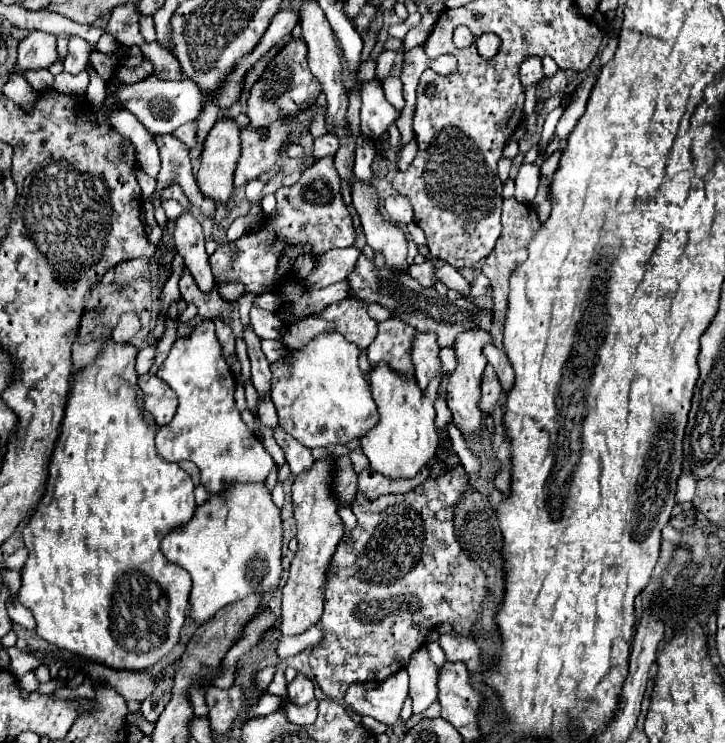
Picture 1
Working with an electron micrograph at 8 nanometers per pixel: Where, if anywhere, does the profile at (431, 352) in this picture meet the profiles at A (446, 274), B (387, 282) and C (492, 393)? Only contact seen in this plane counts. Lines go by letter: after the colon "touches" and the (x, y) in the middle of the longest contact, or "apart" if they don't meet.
A: apart
B: touches (434, 333)
C: apart

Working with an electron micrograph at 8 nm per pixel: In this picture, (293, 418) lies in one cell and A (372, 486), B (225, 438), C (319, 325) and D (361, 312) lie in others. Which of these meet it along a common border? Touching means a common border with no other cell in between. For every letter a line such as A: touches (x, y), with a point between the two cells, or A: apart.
A: apart
B: apart
C: touches (309, 341)
D: touches (347, 340)

